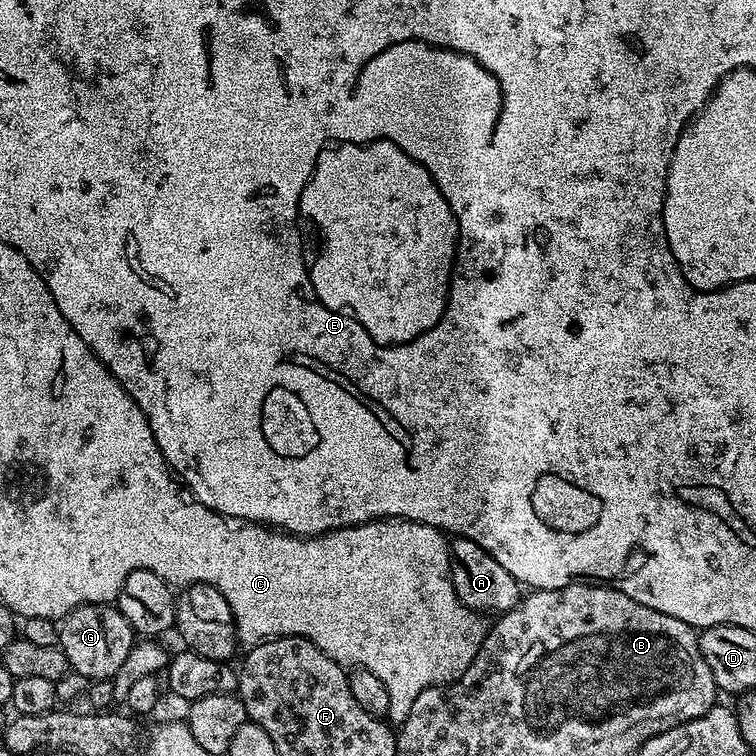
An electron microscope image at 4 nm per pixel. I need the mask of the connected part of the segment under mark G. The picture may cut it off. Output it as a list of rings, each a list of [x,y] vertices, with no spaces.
[[[82,604],[59,621],[60,643],[69,669],[93,680],[112,680],[134,643],[130,622],[112,604]]]

